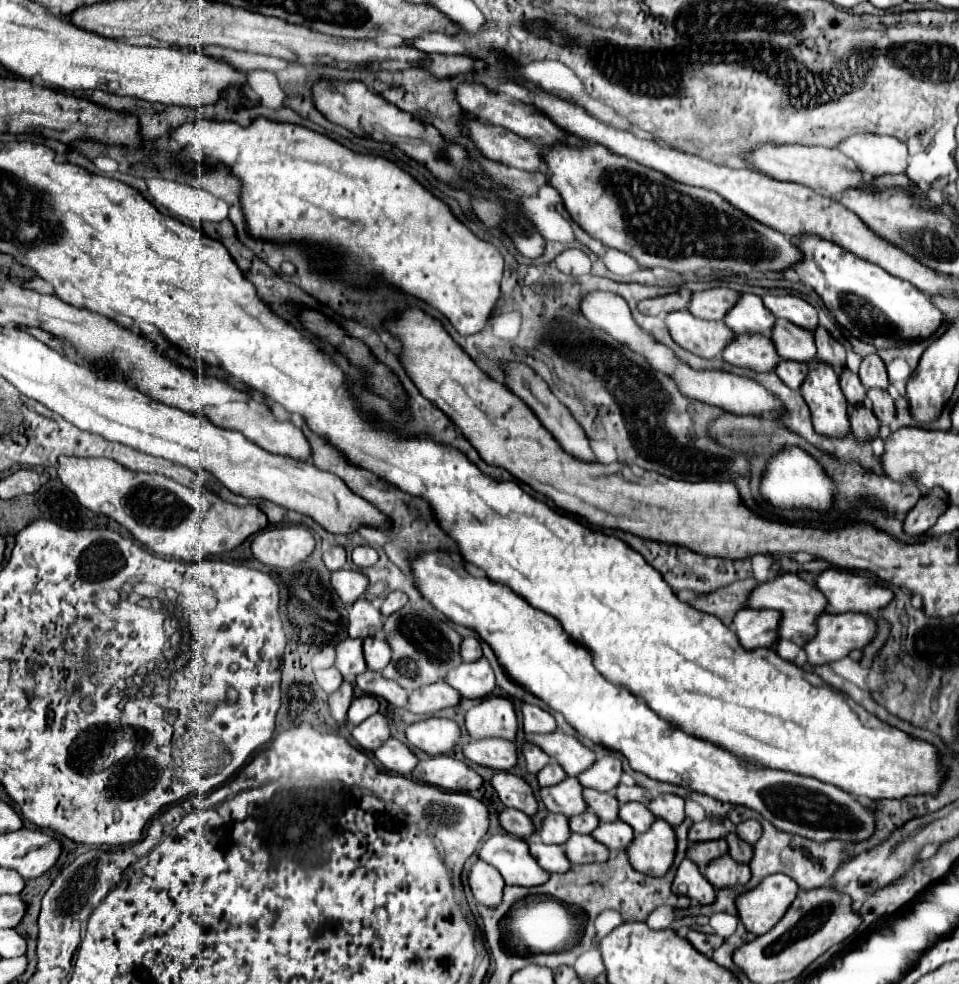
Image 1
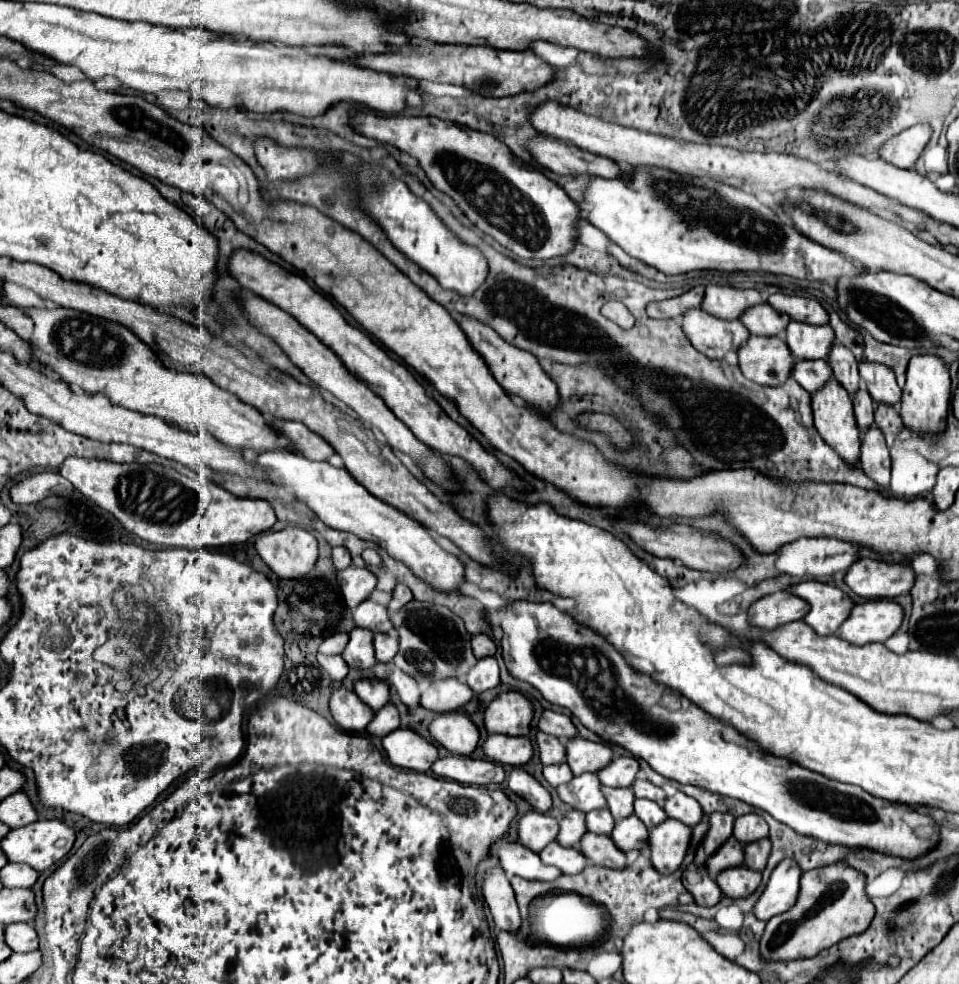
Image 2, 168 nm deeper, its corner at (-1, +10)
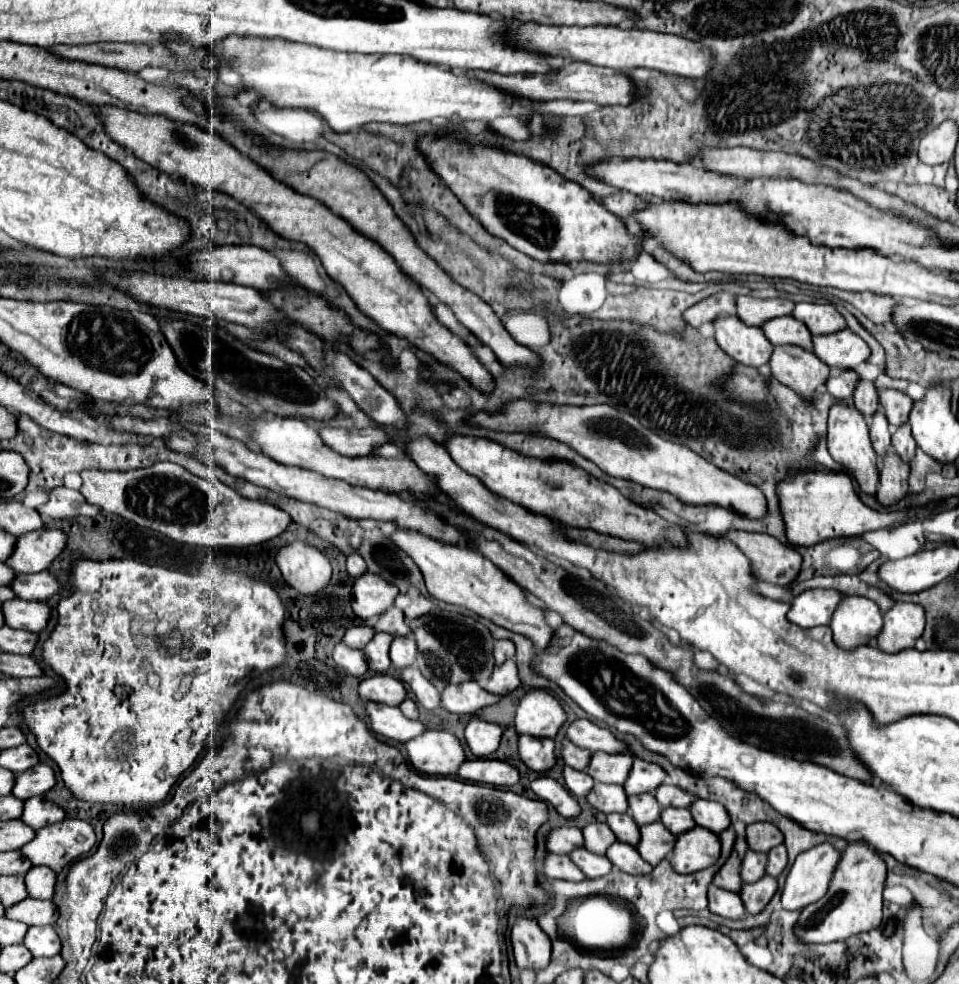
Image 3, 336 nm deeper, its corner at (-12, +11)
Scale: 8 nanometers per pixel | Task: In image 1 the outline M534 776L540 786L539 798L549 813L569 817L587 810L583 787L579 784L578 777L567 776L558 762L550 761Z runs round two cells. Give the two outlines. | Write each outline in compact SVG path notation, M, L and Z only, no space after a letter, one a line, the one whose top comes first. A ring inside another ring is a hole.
M550 761L541 772L536 773L538 786L553 786L567 778L566 772L558 762Z
M567 776L562 782L553 786L540 786L539 798L549 813L558 813L564 816L582 814L587 810L583 798L583 787L578 777Z

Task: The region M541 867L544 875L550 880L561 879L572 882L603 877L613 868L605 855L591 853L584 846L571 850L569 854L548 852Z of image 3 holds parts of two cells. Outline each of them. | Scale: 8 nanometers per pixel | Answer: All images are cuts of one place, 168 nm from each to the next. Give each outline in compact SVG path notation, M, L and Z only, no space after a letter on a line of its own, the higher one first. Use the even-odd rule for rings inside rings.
M577 847L568 854L568 858L588 879L603 877L612 871L612 863L605 855L597 855L587 851L585 847Z
M548 852L542 861L543 873L550 880L561 879L578 882L586 879L586 875L580 871L568 858L568 854L556 854Z

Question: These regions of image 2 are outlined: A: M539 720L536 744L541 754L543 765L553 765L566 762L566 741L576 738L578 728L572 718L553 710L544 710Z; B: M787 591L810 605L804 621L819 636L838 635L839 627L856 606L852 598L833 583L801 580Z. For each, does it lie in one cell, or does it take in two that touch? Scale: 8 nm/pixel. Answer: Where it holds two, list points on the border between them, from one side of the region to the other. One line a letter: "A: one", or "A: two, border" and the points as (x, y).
A: two, border (540, 731), (554, 735), (564, 742)
B: one

